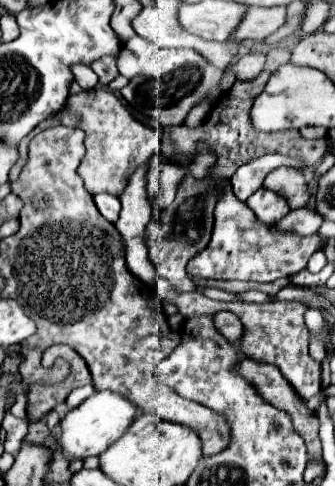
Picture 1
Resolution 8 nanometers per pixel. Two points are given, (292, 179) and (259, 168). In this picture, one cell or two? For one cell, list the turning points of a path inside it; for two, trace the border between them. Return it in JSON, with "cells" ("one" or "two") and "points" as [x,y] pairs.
{"cells":"two","points":[[263,186],[264,179],[268,176],[268,173],[271,173],[274,169],[280,168],[281,166],[293,167],[294,169],[302,170]]}

